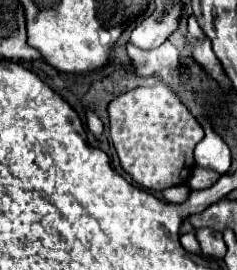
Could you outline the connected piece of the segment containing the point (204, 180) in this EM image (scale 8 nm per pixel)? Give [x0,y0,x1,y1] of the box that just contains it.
[189,167,221,189]

